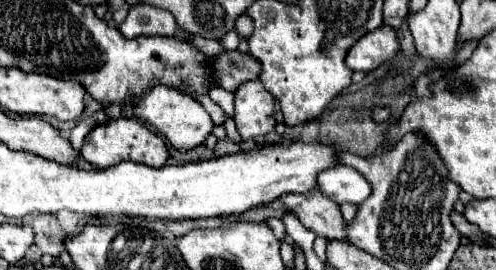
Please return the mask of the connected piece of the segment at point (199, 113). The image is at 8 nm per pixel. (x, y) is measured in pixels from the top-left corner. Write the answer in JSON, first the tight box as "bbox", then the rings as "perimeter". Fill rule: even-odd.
{"bbox":[133,86,215,152],"perimeter":[[[155,86],[155,88],[151,88],[151,92],[143,94],[141,100],[135,102],[133,114],[135,114],[135,118],[143,118],[145,122],[153,124],[159,132],[163,132],[169,138],[173,148],[177,148],[181,152],[189,152],[201,144],[205,144],[205,138],[211,134],[211,130],[215,126],[211,116],[205,112],[205,108],[197,100],[193,100],[187,94],[177,92],[175,88],[165,88],[165,86]]]}

